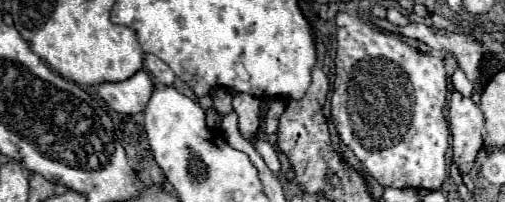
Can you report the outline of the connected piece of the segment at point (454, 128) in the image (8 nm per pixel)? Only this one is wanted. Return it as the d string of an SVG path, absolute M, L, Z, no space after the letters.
M453 92L449 102L449 130L453 138L453 162L461 174L475 166L475 158L483 148L483 112L471 100Z

